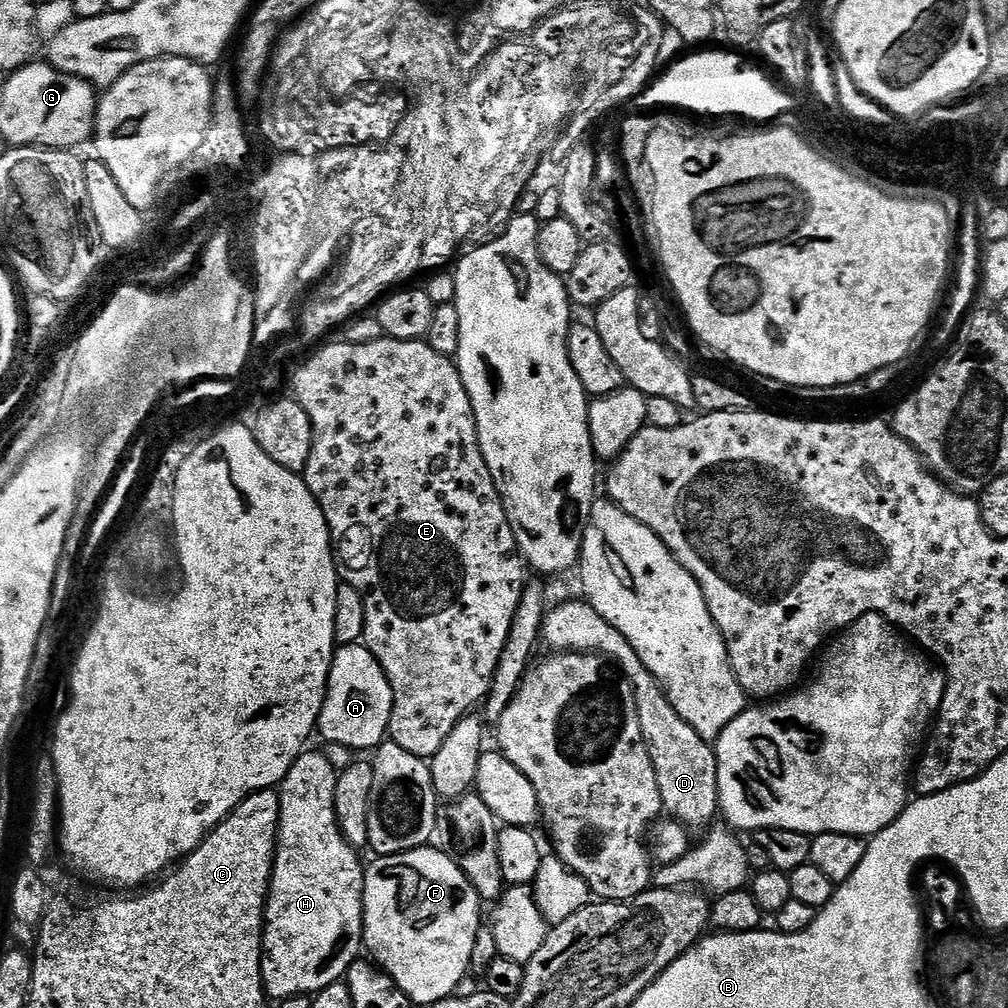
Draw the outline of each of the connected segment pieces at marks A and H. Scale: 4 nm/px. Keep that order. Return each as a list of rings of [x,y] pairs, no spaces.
[[[363,643],[339,645],[332,659],[326,698],[320,711],[319,735],[324,735],[328,744],[375,750],[385,743],[395,705],[394,690],[378,658]]]
[[[306,750],[304,753],[297,758],[294,762],[294,766],[290,766],[290,770],[286,774],[284,781],[278,785],[278,791],[280,794],[280,834],[276,838],[276,861],[272,863],[272,884],[268,888],[268,903],[264,909],[264,946],[262,949],[262,955],[260,957],[260,973],[264,979],[264,991],[273,1001],[279,1002],[290,998],[291,996],[312,996],[315,993],[320,992],[326,986],[343,981],[348,974],[348,968],[351,966],[355,960],[361,955],[362,945],[364,942],[364,870],[365,865],[360,864],[357,849],[353,848],[351,844],[344,835],[340,833],[340,827],[336,821],[336,807],[334,806],[334,794],[336,793],[336,778],[337,771],[333,764],[331,764],[326,757],[324,757],[323,751],[317,750],[317,752],[312,752],[313,750]]]

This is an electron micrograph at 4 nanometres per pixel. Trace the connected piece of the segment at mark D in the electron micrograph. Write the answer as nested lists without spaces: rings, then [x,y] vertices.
[[[568,600],[552,610],[544,617],[543,647],[552,648],[548,650],[556,654],[582,652],[616,660],[636,699],[638,726],[642,726],[642,734],[650,750],[650,762],[654,762],[663,811],[689,830],[707,829],[717,819],[720,806],[715,747],[703,740],[698,730],[694,730],[694,726],[690,726],[678,710],[674,710],[658,678],[654,678],[654,674],[646,668],[646,662],[638,658],[634,646],[630,646],[630,642],[626,642],[626,638],[622,638],[622,634],[618,634],[618,630],[614,630],[614,626],[610,626],[610,622],[606,622],[606,618],[602,618],[602,614],[598,614],[598,610],[594,610],[587,600]]]

